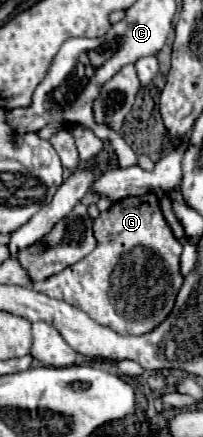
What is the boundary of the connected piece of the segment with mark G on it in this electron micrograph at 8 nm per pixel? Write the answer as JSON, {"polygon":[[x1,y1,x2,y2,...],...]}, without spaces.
{"polygon":[[151,191,113,203,111,209,93,221,93,231,97,239,93,253,77,261,77,265,69,265,69,269,37,281,33,289,79,307,91,319,111,327,119,335,145,335,153,331,171,313,183,285,179,267,183,247,169,229,157,195]]}

